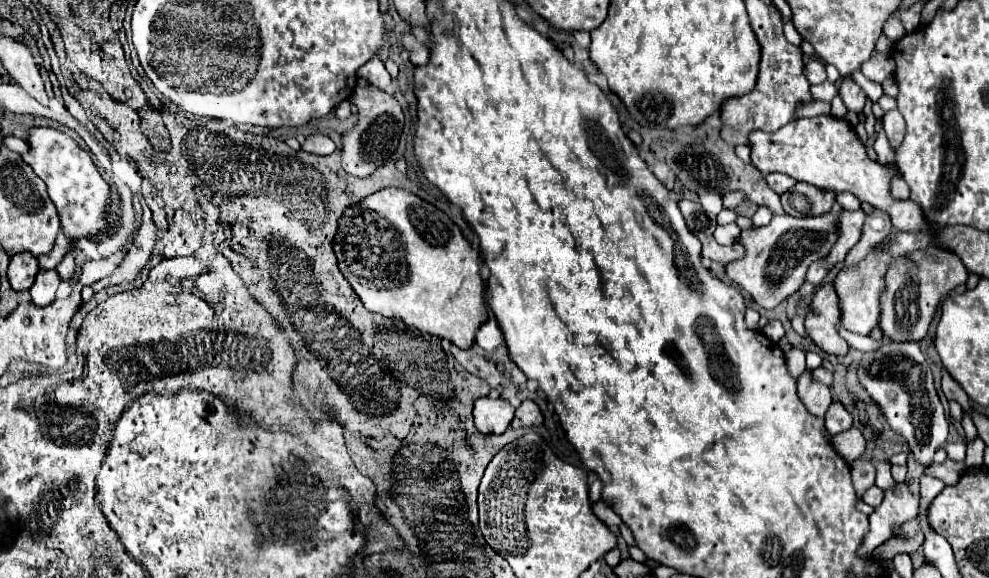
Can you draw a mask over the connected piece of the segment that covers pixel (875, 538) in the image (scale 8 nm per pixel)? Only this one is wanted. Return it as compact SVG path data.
M898 483L896 487L884 491L884 501L870 515L870 533L866 535L858 555L872 555L872 551L892 537L894 525L902 525L906 519L914 519L918 515L920 495L912 495L906 483Z

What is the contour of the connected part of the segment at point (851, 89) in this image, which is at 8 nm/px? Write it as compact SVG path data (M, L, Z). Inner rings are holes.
M850 75L842 77L842 85L840 85L840 97L846 103L848 111L854 113L862 113L862 107L866 103L866 93L852 81Z

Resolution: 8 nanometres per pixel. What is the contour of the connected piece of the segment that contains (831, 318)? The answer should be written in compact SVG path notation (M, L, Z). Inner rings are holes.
M832 283L822 285L810 303L810 311L804 319L806 331L812 341L828 355L846 355L848 343L836 331L838 323L838 297L834 295Z

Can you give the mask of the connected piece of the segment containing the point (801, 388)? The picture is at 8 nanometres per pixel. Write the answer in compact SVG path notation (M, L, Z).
M806 369L796 379L796 385L798 385L798 397L802 399L806 409L816 417L824 417L826 409L832 403L830 389L812 377L812 369Z

